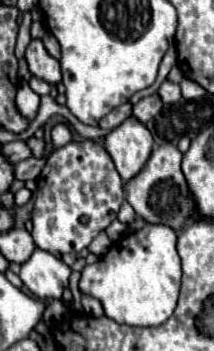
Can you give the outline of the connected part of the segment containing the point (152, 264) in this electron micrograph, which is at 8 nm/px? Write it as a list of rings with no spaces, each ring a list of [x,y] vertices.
[[[145,224],[141,230],[127,234],[115,242],[107,254],[103,254],[95,264],[91,264],[91,296],[103,304],[105,316],[119,324],[129,326],[159,326],[169,320],[177,306],[181,286],[181,260],[177,254],[177,232],[163,224]]]

